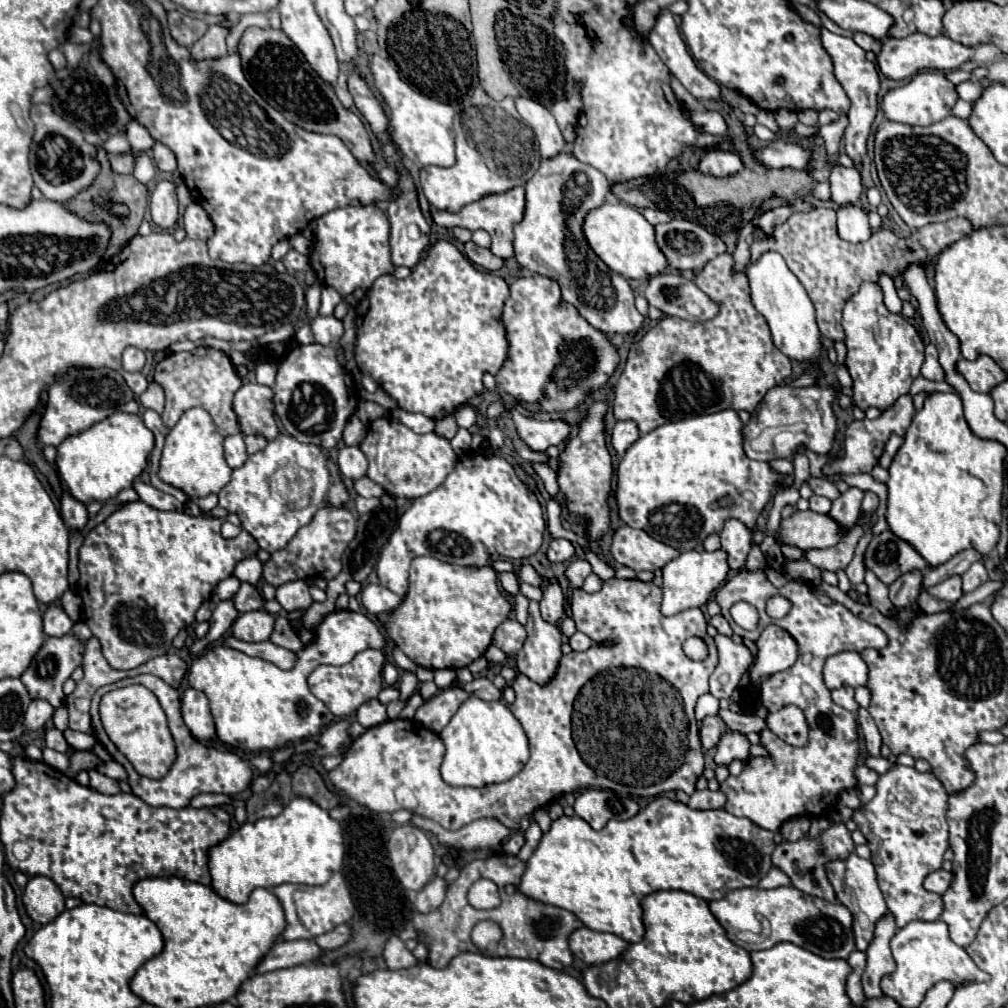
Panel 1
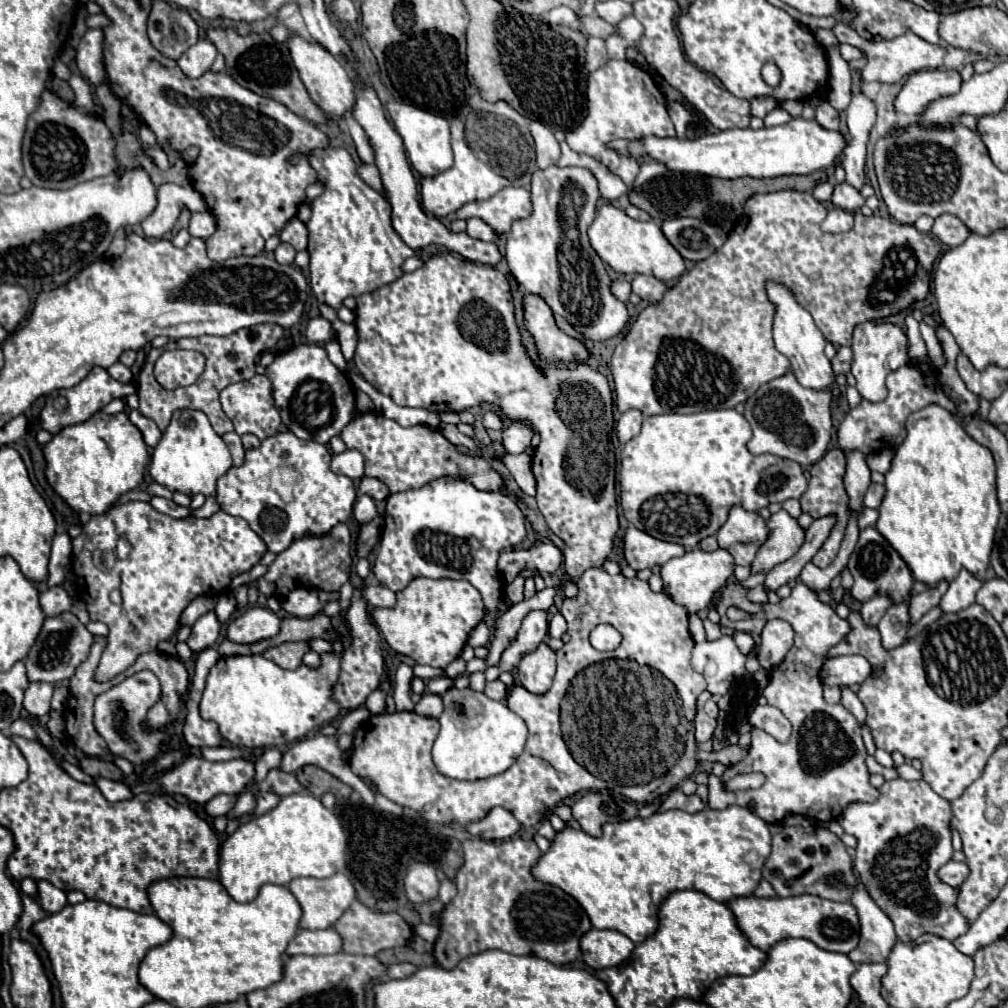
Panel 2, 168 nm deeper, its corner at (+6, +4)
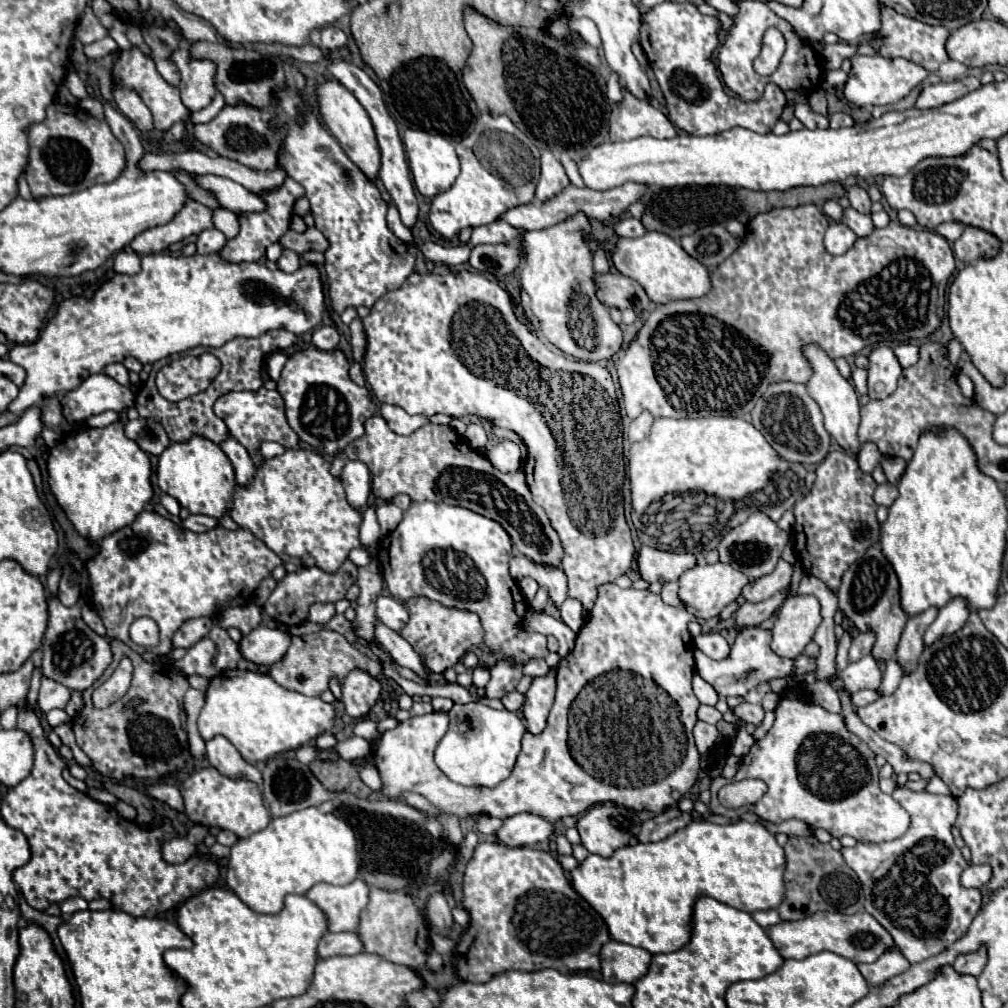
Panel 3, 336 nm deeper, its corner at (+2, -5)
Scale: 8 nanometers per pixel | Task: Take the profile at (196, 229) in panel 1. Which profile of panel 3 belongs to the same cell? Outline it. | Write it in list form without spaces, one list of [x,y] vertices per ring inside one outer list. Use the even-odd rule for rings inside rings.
[[[217,228],[203,230],[197,238],[197,254],[217,254],[225,246],[227,238]]]

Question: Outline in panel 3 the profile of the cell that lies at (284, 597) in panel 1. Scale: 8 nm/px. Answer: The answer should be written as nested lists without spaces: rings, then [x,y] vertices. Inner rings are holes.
[[[313,604],[309,610],[309,622],[315,624],[327,624],[335,616],[335,604]]]

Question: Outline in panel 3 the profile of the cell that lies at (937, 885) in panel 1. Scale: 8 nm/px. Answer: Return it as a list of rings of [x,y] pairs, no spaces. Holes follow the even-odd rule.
[[[971,864],[971,866],[961,874],[961,884],[963,884],[965,888],[981,888],[981,886],[985,886],[985,884],[991,880],[991,876],[993,876],[991,866],[987,866],[987,864],[981,864],[981,866]]]

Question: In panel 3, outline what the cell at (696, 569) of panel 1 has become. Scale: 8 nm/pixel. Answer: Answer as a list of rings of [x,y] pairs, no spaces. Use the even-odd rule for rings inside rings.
[[[703,564],[703,566],[695,566],[689,572],[683,572],[683,576],[679,578],[679,598],[683,600],[686,609],[692,613],[696,618],[709,620],[713,616],[719,616],[719,612],[729,604],[735,602],[743,590],[743,586],[749,582],[749,578],[735,570],[729,564]]]

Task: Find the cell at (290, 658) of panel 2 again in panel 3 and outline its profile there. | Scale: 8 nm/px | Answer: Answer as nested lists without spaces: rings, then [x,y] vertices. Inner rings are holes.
[[[321,630],[315,634],[307,634],[307,636],[293,636],[293,642],[291,642],[287,654],[277,664],[271,666],[269,674],[279,686],[283,686],[287,690],[295,690],[305,696],[321,696],[321,692],[325,692],[329,688],[329,682],[333,678],[339,684],[343,684],[343,680],[347,678],[347,674],[351,670],[363,670],[375,680],[385,678],[381,664],[377,660],[369,658],[367,654],[363,654],[361,650],[351,646],[345,640],[345,636],[341,636],[339,632]]]

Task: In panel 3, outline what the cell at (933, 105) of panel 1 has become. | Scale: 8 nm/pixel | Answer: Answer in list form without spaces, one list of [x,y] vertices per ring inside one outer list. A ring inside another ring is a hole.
[[[967,76],[967,78],[955,80],[955,82],[937,82],[937,84],[923,88],[915,106],[917,108],[937,108],[937,106],[949,104],[953,100],[959,100],[961,96],[965,96],[977,88],[981,88],[981,82],[975,76]]]

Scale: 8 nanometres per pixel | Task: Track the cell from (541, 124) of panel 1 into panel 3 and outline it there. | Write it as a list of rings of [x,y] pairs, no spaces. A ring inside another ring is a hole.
[[[545,150],[541,154],[541,178],[537,184],[537,200],[545,202],[557,196],[567,186],[569,186],[569,178],[565,174],[565,168],[549,150]]]

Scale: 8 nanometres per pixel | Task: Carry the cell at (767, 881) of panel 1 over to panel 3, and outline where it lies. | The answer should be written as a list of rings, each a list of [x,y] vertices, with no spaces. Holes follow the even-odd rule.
[[[759,910],[759,912],[753,914],[753,918],[755,918],[755,922],[757,922],[759,926],[763,926],[765,930],[769,930],[769,926],[775,926],[775,924],[781,922],[777,910]]]

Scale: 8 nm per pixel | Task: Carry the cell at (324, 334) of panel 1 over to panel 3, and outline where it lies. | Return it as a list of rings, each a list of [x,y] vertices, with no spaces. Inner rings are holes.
[[[321,326],[313,330],[311,340],[319,350],[335,350],[339,344],[339,332],[335,330],[335,326]]]

